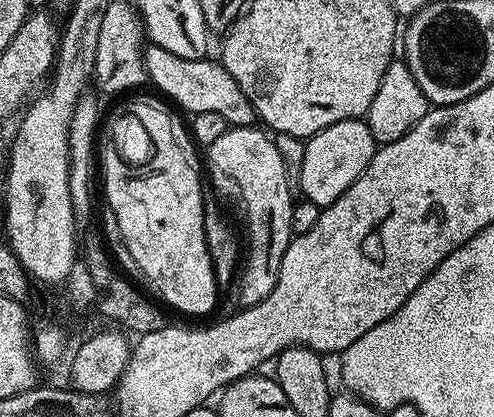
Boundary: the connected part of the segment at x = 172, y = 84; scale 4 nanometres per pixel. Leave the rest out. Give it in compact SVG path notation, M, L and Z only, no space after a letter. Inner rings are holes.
M155 45L145 46L143 50L147 78L161 91L157 92L171 100L177 108L185 107L192 115L219 113L220 116L226 117L229 125L234 127L250 127L257 122L258 116L256 110L252 108L252 102L248 100L246 93L242 93L238 81L230 77L223 62L211 63L211 58L208 57L203 59L178 57Z

